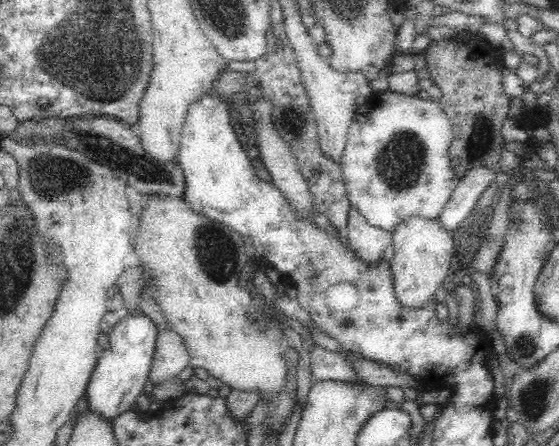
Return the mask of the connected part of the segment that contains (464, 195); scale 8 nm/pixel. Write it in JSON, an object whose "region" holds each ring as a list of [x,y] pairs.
{"region":[[[474,167],[466,173],[464,178],[458,180],[447,205],[439,214],[437,220],[441,227],[447,231],[454,231],[475,207],[479,195],[485,191],[485,187],[493,181],[497,181],[499,174],[493,168]]]}

